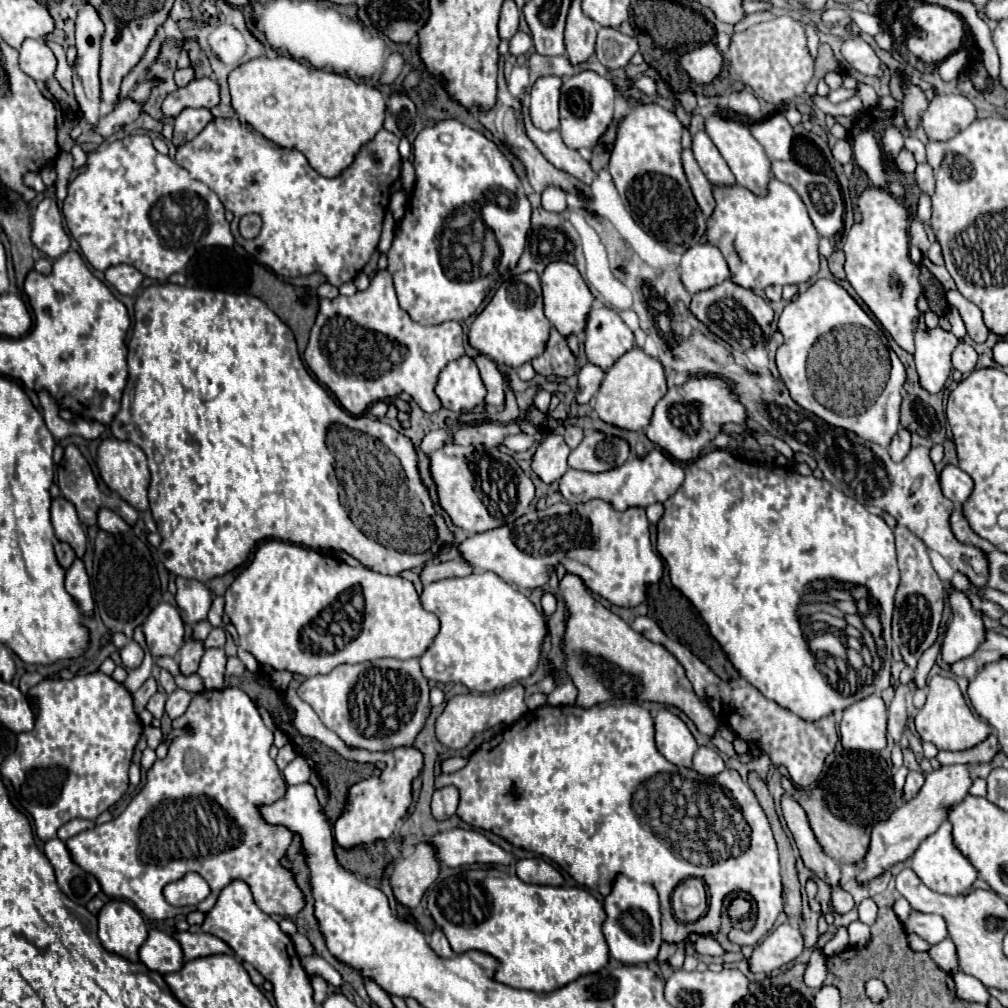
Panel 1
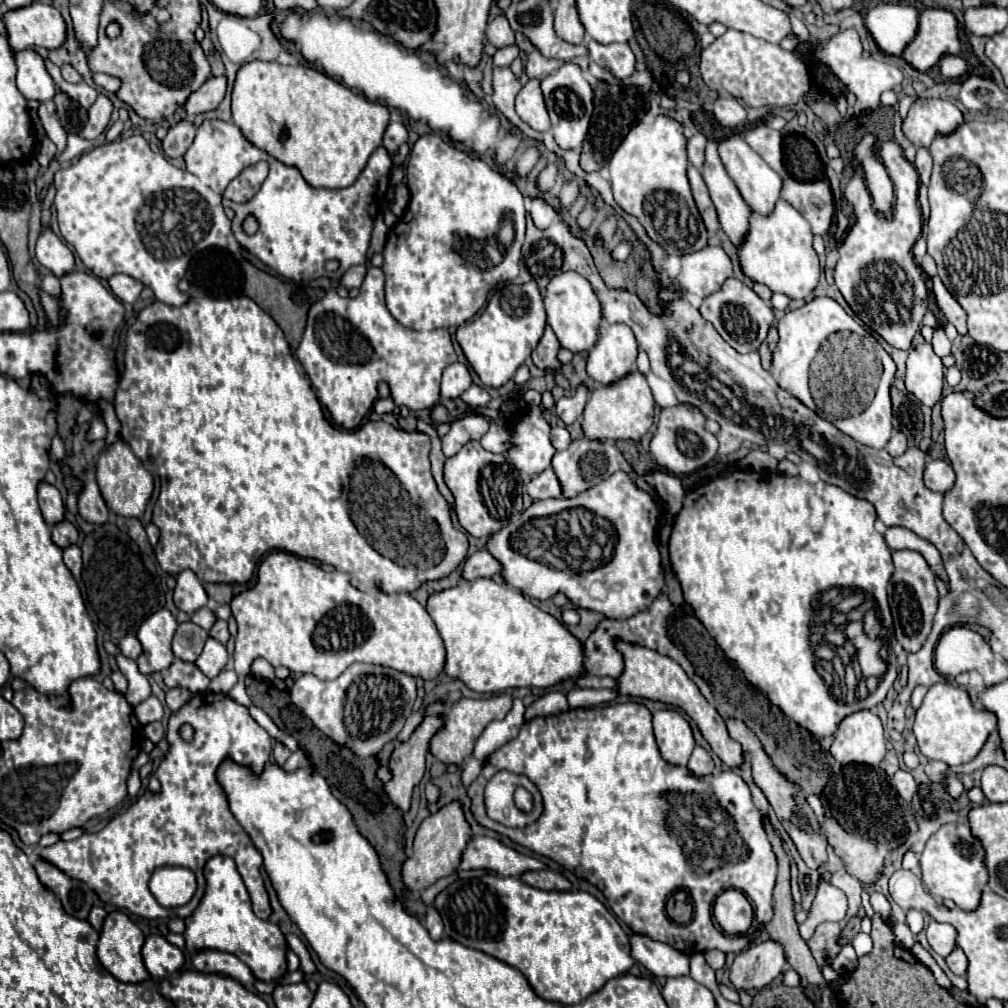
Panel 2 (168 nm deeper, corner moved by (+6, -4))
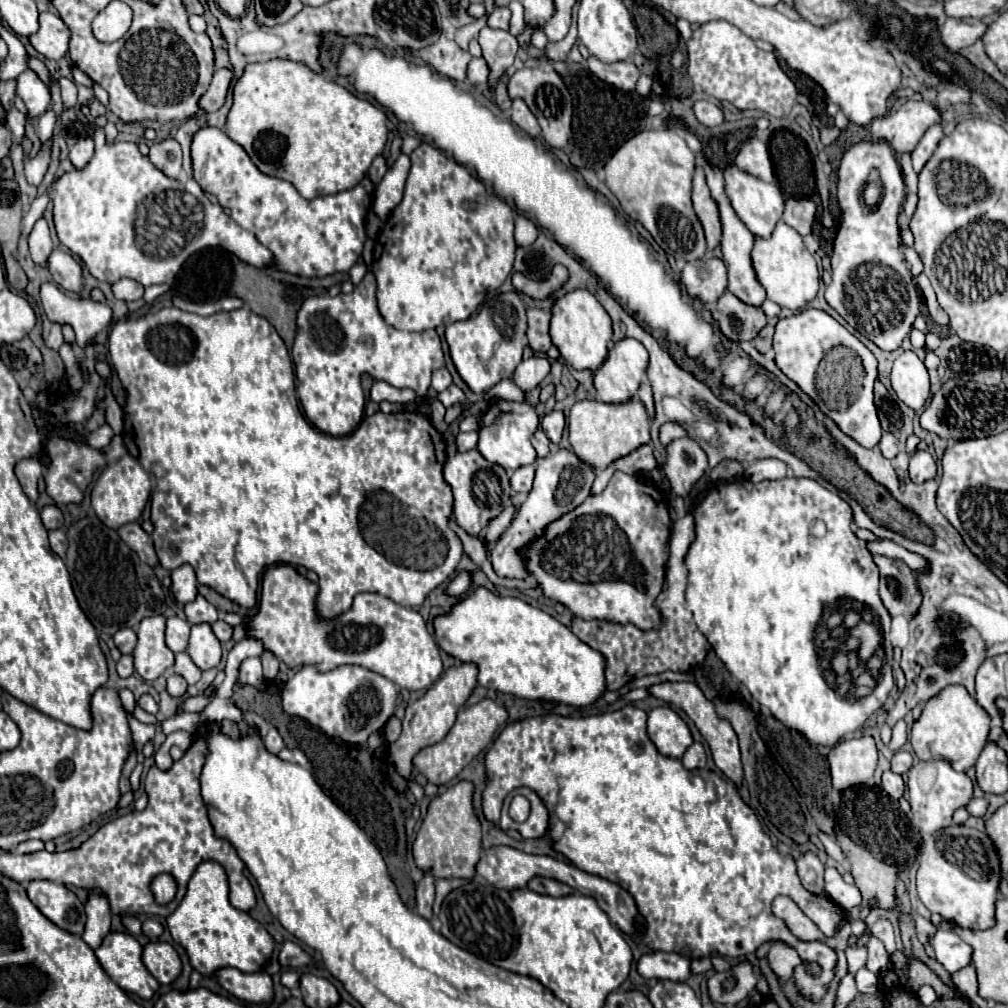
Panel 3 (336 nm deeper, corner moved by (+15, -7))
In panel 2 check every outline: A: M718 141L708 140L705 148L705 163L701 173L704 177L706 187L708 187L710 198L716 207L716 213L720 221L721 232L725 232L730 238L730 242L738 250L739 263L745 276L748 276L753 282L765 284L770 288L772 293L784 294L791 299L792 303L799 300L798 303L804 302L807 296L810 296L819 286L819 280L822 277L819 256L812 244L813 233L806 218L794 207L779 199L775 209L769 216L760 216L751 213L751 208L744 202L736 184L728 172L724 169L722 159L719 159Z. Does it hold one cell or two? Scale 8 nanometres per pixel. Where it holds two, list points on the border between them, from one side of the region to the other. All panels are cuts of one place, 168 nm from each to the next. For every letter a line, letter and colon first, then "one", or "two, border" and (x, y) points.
A: two, border (751, 213), (748, 219), (748, 233), (737, 249)

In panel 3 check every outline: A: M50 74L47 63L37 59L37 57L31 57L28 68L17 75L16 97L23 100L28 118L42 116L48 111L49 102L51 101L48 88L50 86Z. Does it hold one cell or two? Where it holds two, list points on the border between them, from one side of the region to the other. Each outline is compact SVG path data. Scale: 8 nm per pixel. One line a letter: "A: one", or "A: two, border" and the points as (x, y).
A: two, border (28, 69), (31, 69), (48, 86)

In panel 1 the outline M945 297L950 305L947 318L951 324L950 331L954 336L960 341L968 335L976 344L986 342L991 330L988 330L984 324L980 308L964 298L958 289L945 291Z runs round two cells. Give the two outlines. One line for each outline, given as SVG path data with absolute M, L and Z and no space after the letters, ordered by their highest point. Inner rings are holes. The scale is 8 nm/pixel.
M958 289L945 291L945 297L951 307L957 308L964 324L966 324L967 335L976 344L983 344L988 338L991 330L984 324L981 310L976 304L964 298Z
M950 306L949 313L947 313L947 318L951 324L950 331L953 332L956 338L963 341L964 337L967 335L967 329L966 324L964 324L964 321L962 320L957 308Z

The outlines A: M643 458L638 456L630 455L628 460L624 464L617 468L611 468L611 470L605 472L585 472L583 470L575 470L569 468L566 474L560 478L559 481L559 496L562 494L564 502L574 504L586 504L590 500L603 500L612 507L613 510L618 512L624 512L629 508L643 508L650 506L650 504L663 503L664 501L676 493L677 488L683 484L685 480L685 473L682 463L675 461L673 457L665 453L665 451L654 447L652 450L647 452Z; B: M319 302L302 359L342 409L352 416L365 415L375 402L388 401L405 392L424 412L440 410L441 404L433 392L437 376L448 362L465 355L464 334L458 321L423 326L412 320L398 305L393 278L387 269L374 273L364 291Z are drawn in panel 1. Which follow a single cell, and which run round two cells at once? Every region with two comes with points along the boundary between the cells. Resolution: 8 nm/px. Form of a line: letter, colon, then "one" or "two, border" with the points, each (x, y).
A: one
B: one

